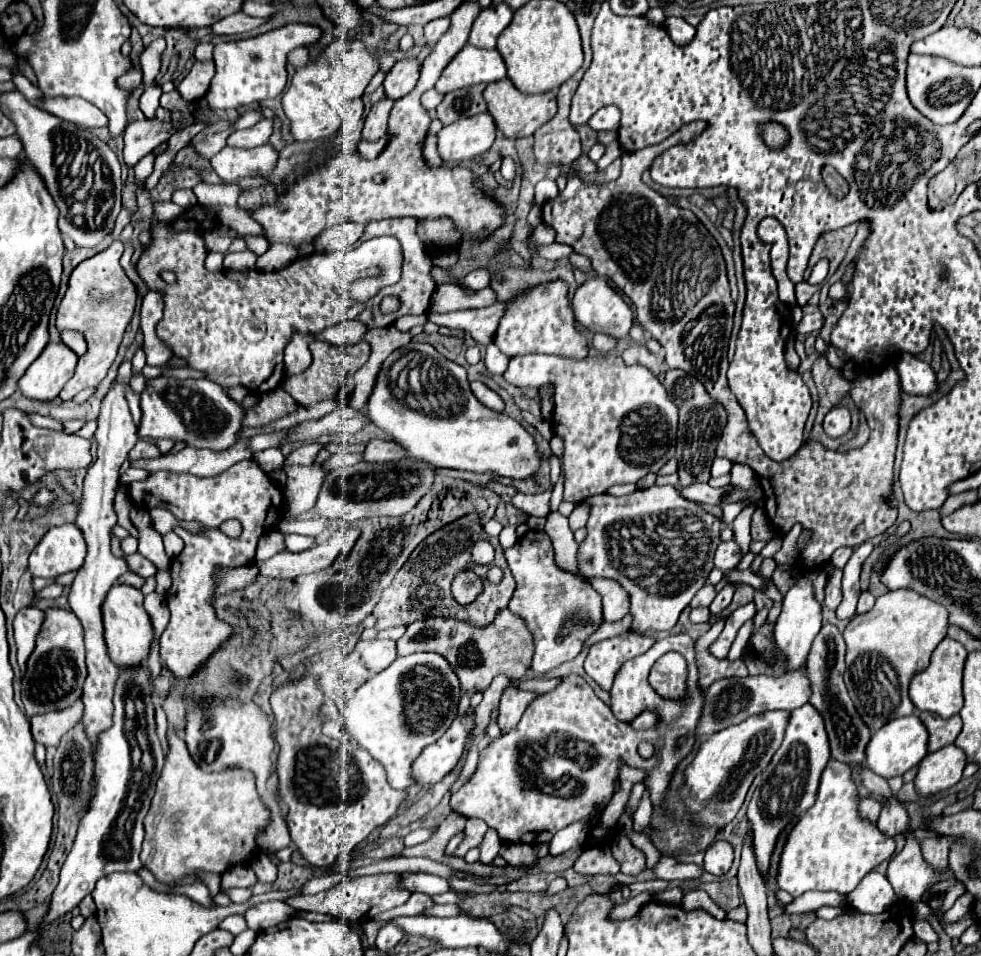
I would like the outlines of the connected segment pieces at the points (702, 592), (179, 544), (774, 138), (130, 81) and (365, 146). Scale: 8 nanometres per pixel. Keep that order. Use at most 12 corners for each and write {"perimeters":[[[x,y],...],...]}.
{"perimeters":[[[711,583],[697,591],[693,601],[691,609],[695,607],[709,607],[715,599],[717,591]],[[173,531],[163,535],[165,553],[173,559],[183,551],[183,539]],[[775,121],[761,125],[771,149],[789,143],[789,131]],[[133,67],[119,85],[135,89],[141,83],[141,69]],[[385,139],[377,143],[359,143],[359,153],[365,159],[375,159],[385,147]]]}

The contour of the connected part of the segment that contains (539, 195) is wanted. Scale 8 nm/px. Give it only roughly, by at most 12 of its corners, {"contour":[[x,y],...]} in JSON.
{"contour":[[551,179],[535,185],[535,203],[543,205],[557,197],[557,185]]}

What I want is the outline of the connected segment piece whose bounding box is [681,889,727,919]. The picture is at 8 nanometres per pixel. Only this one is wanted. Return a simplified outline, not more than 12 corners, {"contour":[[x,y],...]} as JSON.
{"contour":[[689,891],[681,907],[705,909],[717,919],[727,913],[703,891]]}

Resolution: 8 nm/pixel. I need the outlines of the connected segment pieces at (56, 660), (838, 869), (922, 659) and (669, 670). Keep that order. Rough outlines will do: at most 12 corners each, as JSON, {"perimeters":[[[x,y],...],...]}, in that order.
{"perimeters":[[[47,607],[21,679],[27,717],[77,701],[84,630]],[[849,765],[817,801],[781,851],[777,885],[851,893],[895,841],[857,815]],[[907,589],[845,629],[845,685],[871,731],[915,713],[909,681],[947,635]],[[679,653],[661,657],[649,683],[663,697],[683,697],[687,663]]]}

